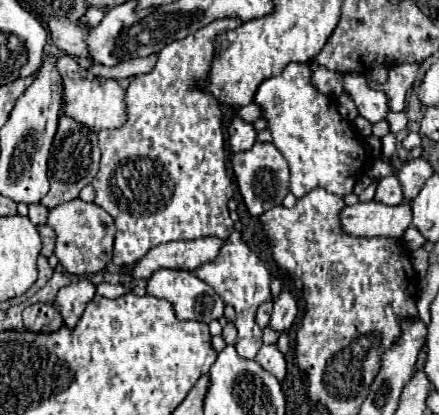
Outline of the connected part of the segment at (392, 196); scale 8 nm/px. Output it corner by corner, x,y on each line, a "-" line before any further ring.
395,176
381,178
379,184
377,184
375,200
377,202
383,202
383,204
389,204
389,206
401,204
403,202
403,190
399,186
399,178
395,178

